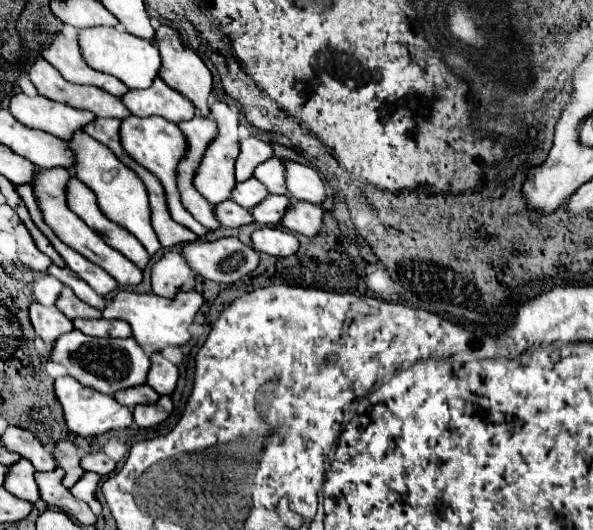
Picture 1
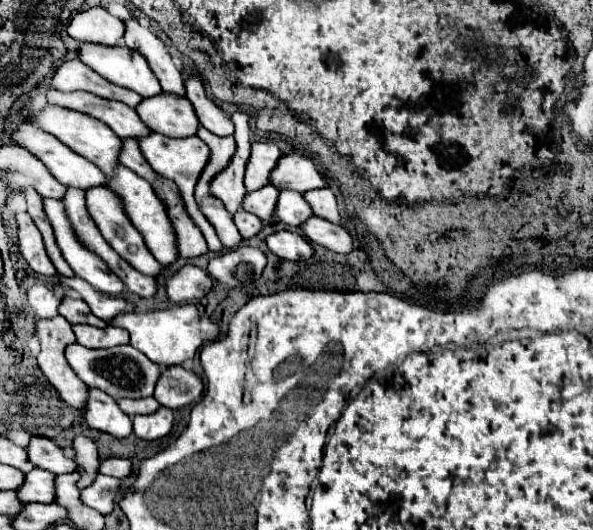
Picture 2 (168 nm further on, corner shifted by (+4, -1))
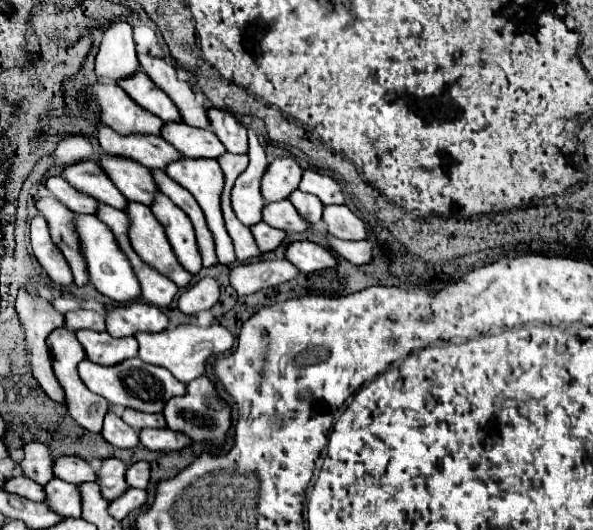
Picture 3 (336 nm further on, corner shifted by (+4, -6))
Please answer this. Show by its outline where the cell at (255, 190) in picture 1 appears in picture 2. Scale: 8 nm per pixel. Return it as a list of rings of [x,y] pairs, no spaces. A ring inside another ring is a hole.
[[[264,186],[256,192],[248,192],[244,198],[244,210],[256,214],[264,222],[270,222],[270,218],[276,212],[276,202],[278,202],[280,190],[276,186]]]

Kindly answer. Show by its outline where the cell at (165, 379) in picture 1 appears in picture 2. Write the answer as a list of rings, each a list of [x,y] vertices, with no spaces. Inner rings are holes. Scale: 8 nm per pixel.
[[[170,366],[164,370],[160,382],[156,384],[154,398],[162,406],[178,410],[192,402],[198,402],[202,390],[204,384],[192,370],[184,370],[182,366]]]

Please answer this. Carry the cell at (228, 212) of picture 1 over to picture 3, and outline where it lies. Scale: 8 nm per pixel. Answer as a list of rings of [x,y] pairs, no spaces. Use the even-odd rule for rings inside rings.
[[[264,221],[252,225],[250,231],[252,231],[252,235],[254,235],[254,239],[256,239],[256,245],[258,245],[258,249],[260,249],[262,253],[276,249],[276,247],[282,243],[284,235],[286,235],[286,233],[280,231],[280,229],[268,227],[268,223],[264,223]]]

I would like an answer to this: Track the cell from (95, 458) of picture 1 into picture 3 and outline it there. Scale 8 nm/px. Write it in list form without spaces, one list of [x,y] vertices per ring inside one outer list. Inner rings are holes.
[[[138,461],[132,463],[126,471],[126,483],[128,487],[138,487],[138,489],[146,489],[148,487],[148,477],[150,477],[150,465],[146,461]]]

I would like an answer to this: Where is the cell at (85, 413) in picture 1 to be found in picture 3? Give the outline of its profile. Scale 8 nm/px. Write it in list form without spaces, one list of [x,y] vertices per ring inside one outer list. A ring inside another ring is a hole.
[[[108,411],[108,415],[104,417],[104,427],[102,427],[100,435],[108,443],[112,443],[114,447],[120,447],[120,449],[132,449],[140,443],[138,431],[128,427],[114,411]]]

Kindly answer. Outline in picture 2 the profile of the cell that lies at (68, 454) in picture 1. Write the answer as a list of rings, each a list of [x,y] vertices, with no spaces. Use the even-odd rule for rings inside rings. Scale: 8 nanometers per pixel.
[[[78,436],[74,440],[74,450],[76,450],[76,464],[78,464],[78,472],[80,472],[80,488],[88,488],[100,468],[100,456],[98,456],[98,448],[96,444],[86,438],[86,436]]]

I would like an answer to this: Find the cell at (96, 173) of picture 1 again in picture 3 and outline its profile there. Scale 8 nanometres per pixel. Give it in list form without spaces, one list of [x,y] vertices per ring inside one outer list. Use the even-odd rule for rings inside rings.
[[[156,191],[156,195],[154,195],[150,211],[164,227],[164,233],[168,237],[168,243],[170,243],[178,263],[188,273],[198,273],[202,269],[202,259],[200,259],[198,247],[196,247],[194,227],[192,227],[190,219],[186,217],[186,213],[180,207],[176,207],[160,191]]]

